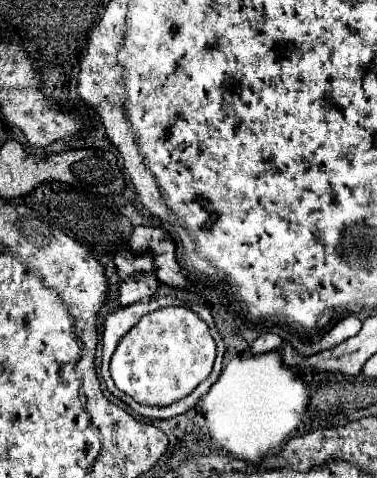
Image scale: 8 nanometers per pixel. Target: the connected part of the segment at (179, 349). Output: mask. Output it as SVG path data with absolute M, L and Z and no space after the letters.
M164 307L144 315L118 343L110 373L116 387L132 399L166 407L190 395L212 371L216 345L208 325L186 307Z

